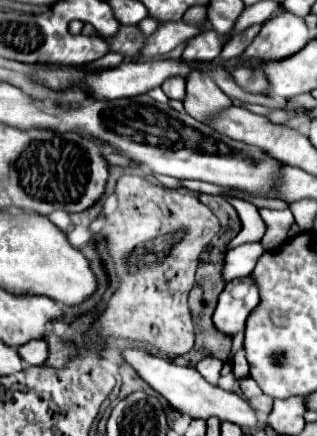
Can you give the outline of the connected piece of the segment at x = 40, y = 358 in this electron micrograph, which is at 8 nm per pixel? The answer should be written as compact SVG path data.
M30 341L18 349L20 357L28 365L44 365L48 359L48 343L46 341Z

